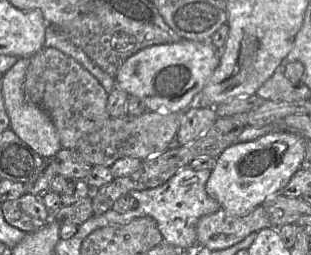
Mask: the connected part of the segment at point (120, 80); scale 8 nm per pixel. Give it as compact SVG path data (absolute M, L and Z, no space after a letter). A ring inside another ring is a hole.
M182 39L177 43L159 44L144 48L130 56L118 70L114 80L117 86L130 96L142 100L148 111L162 115L184 111L196 101L196 96L202 91L207 81L220 62L221 49L211 42L198 42Z

